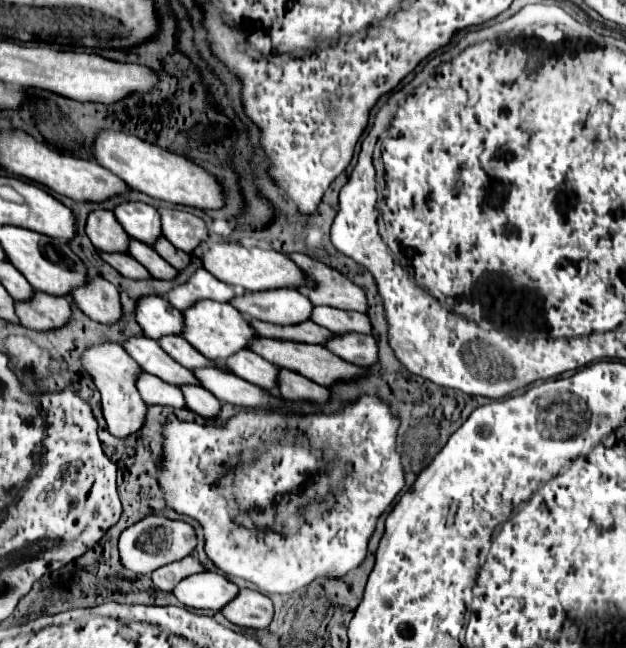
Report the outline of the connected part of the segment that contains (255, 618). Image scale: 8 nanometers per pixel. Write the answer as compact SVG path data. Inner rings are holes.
M241 590L223 610L219 610L229 622L241 628L267 628L273 618L271 600L257 590Z

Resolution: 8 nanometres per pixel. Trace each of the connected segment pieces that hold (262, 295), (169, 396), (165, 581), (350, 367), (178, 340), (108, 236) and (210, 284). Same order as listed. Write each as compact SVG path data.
M277 288L263 292L245 292L231 302L243 316L259 318L273 324L295 324L309 320L313 304L295 288Z
M139 372L137 376L137 390L145 404L161 404L161 406L173 406L173 408L185 408L183 394L177 386L163 382L161 378L155 378L153 374Z
M187 556L179 562L171 562L167 566L161 566L157 568L155 572L149 574L151 582L159 588L159 590L165 590L165 592L171 592L175 588L175 584L179 584L183 578L191 576L191 574L197 574L197 572L203 572L205 568L193 558L193 556Z
M255 336L255 338L251 338L251 342L249 342L247 348L253 350L253 352L257 352L265 360L269 360L271 364L275 364L279 368L287 368L287 370L299 372L305 378L309 378L309 380L313 380L313 382L317 382L321 386L331 386L339 378L343 380L343 378L353 378L353 376L363 374L363 368L359 368L355 364L349 364L349 362L343 362L341 358L337 358L325 346L319 346L319 344L303 344L303 342L291 342L291 340L275 340L275 338Z
M171 334L171 336L163 336L157 340L159 346L179 364L183 364L185 368L199 368L199 366L217 366L217 368L225 368L225 364L215 364L211 360L207 360L205 356L201 356L183 336Z
M93 210L87 216L85 232L95 248L99 250L113 250L113 252L127 252L129 236L125 234L123 226L117 222L111 210Z
M197 268L185 284L175 286L171 288L171 292L167 292L167 300L177 310L189 308L191 304L205 298L217 300L217 302L229 302L233 296L235 296L233 290L221 280L217 280L213 274L209 274L205 268Z

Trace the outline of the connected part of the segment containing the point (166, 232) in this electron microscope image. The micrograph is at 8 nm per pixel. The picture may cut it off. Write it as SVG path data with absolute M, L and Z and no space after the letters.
M157 208L157 212L161 216L161 232L175 248L193 252L193 248L207 238L207 226L195 214L169 208Z

